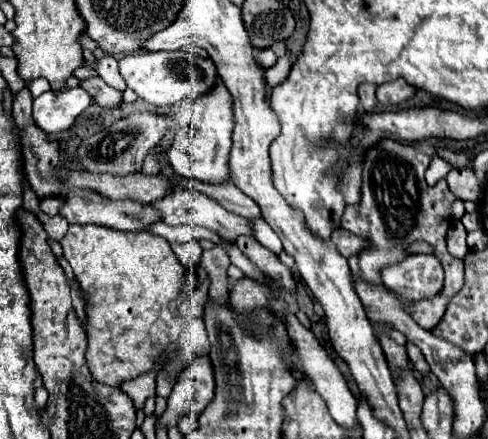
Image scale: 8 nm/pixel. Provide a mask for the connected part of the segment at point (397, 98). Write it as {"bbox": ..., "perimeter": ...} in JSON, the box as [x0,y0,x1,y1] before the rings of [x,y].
{"bbox":[377,78,415,108],"perimeter":[[[397,78],[397,80],[389,82],[389,84],[377,86],[377,100],[383,106],[397,108],[399,104],[407,102],[409,98],[413,98],[413,94],[415,94],[415,88],[411,84],[407,84],[403,78]]]}

